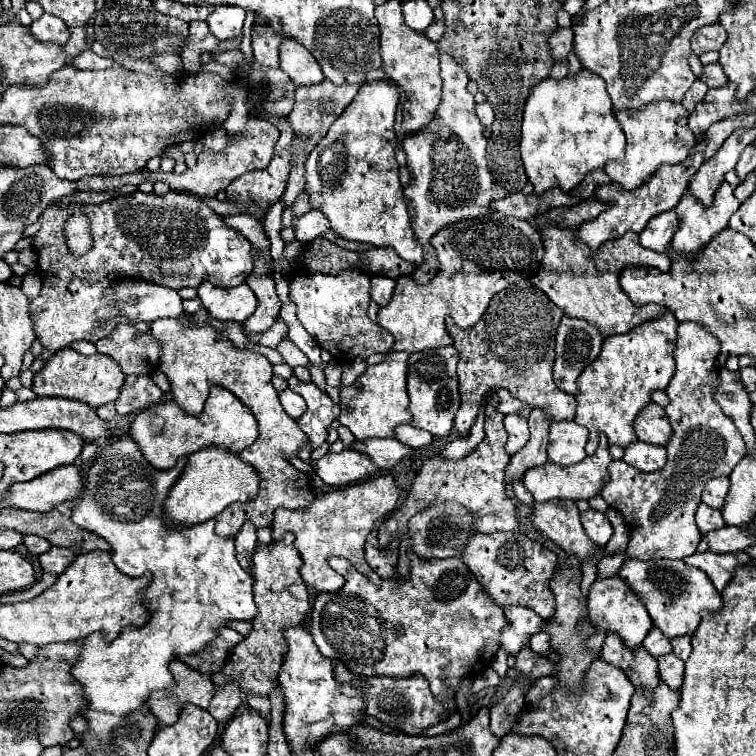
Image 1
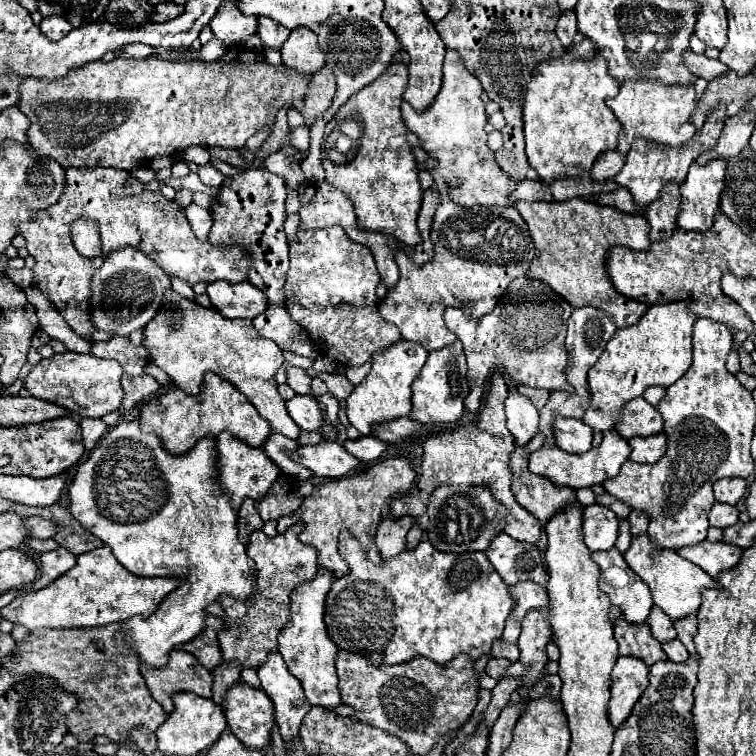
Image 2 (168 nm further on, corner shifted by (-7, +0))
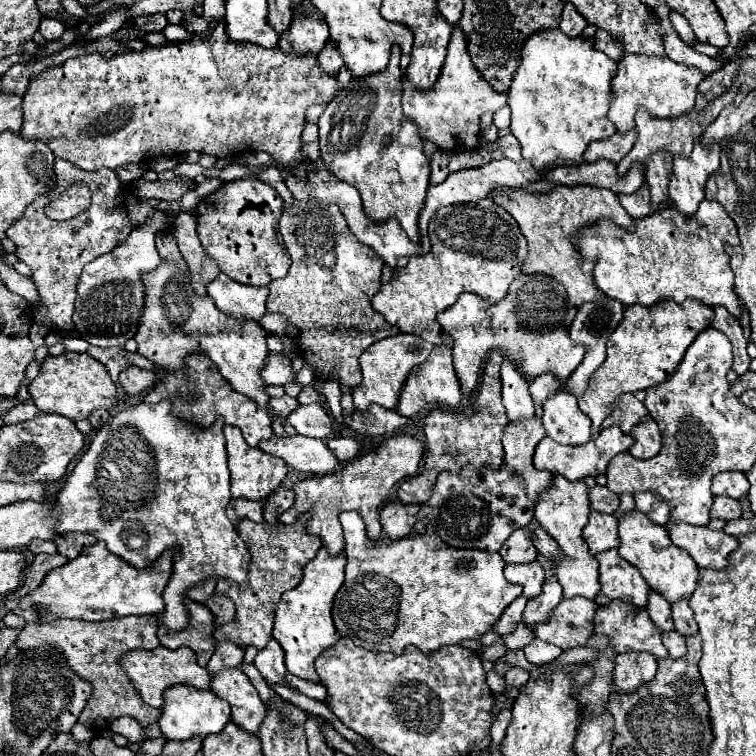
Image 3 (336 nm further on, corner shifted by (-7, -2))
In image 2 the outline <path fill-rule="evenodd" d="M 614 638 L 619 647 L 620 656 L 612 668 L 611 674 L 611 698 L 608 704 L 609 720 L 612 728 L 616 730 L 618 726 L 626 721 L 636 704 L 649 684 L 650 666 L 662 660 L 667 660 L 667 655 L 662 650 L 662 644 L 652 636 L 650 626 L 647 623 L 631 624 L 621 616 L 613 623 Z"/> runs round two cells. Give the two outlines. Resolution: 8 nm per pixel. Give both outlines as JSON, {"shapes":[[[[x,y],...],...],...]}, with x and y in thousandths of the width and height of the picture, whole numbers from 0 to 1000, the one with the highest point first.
{"shapes":[[[[821,815],[812,821],[811,836],[820,868],[844,869],[858,881],[882,873],[882,866],[876,860],[876,852],[862,841],[856,824],[835,825]]],[[[817,868],[808,892],[808,923],[804,931],[806,952],[810,963],[828,954],[858,905],[860,881],[849,872]]]]}

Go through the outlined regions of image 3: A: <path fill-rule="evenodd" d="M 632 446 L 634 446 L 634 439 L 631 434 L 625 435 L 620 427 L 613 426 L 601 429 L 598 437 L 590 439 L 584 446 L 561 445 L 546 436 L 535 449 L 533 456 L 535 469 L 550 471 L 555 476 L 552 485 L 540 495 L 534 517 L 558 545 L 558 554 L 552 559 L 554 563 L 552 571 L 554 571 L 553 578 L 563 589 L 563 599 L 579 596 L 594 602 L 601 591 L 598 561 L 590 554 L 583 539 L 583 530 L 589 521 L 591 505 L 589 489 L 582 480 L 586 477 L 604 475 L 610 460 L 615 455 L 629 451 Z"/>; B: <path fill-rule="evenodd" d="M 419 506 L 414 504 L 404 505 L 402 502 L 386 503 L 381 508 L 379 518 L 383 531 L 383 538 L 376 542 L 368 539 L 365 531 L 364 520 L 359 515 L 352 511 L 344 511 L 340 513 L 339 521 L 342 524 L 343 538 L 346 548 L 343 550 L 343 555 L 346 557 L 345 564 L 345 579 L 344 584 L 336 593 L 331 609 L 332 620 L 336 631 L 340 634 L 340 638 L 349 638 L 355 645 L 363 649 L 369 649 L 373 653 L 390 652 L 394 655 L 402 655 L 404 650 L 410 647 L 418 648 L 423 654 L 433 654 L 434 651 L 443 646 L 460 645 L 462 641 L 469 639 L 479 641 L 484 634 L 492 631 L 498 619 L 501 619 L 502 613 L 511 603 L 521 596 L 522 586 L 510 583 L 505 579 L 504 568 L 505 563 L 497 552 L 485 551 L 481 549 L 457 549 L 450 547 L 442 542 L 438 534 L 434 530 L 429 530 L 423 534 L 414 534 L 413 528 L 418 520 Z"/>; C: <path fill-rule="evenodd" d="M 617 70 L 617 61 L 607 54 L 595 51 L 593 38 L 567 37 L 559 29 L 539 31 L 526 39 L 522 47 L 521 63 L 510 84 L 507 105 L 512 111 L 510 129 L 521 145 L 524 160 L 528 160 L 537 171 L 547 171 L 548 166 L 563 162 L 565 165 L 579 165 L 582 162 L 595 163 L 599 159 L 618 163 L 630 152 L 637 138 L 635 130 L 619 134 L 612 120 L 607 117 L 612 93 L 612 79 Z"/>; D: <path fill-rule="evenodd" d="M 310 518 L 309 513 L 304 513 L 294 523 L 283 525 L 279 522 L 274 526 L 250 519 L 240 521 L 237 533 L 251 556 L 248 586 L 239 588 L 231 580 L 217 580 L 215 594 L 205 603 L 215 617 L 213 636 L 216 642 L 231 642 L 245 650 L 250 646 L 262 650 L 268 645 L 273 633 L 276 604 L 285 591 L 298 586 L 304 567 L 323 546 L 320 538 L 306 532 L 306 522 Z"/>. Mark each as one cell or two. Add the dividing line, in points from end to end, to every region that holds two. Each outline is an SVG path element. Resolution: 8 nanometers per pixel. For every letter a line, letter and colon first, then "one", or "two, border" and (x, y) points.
A: two, border (555, 476), (559, 474), (570, 481), (581, 481)
B: two, border (413, 533), (397, 539), (383, 538)
C: two, border (616, 131), (608, 138), (594, 140), (585, 149), (582, 155), (583, 161)
D: two, border (215, 594), (225, 596), (234, 606), (233, 617), (215, 626)

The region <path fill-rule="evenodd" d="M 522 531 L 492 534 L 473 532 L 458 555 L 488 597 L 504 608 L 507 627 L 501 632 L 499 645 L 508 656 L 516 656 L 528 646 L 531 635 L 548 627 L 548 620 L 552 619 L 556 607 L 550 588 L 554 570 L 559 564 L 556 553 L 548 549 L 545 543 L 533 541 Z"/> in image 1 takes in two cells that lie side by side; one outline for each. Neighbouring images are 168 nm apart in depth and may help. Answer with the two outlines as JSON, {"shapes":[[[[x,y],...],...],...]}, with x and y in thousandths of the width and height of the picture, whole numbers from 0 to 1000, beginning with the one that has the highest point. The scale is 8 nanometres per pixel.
{"shapes":[[[[690,702],[651,706],[626,704],[606,737],[616,745],[639,782],[644,783],[656,800],[664,804],[688,800],[704,806],[717,819],[729,820],[734,812],[735,796],[728,770],[739,746],[738,738],[721,718],[705,716]]],[[[688,800],[667,804],[671,819],[671,829],[665,831],[660,853],[673,866],[683,868],[694,854],[698,854],[700,844],[706,837],[725,829],[725,820],[717,819],[697,803]]]]}

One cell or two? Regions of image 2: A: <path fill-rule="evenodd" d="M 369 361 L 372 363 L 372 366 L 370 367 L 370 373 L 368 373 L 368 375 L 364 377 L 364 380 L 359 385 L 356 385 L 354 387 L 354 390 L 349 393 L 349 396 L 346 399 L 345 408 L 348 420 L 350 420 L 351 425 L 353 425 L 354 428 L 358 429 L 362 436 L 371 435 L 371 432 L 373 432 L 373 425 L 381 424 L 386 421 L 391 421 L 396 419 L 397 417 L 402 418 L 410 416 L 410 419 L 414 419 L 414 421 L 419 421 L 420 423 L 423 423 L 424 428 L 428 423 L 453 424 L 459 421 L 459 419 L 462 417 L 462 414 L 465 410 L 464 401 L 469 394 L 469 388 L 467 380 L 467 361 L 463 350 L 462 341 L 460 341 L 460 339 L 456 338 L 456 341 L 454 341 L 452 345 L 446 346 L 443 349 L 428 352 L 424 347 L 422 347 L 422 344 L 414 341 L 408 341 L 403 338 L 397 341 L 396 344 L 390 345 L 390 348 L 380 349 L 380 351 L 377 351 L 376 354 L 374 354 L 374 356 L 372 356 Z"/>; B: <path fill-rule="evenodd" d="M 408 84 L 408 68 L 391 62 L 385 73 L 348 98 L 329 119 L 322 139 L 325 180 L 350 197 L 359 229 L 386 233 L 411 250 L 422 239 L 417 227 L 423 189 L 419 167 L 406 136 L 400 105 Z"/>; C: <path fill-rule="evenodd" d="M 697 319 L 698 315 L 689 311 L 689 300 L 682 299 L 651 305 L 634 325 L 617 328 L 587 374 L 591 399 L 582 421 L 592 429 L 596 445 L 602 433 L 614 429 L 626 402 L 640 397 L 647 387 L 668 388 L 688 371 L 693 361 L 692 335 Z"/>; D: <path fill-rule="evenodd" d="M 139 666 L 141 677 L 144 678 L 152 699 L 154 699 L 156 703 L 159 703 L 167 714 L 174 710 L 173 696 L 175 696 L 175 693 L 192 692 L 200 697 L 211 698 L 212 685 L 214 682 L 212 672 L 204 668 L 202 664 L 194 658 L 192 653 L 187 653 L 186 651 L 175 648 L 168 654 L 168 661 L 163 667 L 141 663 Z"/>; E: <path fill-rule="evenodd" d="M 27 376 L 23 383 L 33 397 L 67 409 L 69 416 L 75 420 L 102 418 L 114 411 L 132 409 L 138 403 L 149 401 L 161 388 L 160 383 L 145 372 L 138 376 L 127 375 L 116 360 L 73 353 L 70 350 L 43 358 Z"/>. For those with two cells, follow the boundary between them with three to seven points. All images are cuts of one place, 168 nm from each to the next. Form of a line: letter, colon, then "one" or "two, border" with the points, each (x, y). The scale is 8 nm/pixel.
A: two, border (429, 352), (410, 386), (411, 408), (408, 413), (409, 415)
B: one
C: one
D: one
E: two, border (123, 373), (120, 377), (120, 386), (123, 390), (120, 403), (122, 409)

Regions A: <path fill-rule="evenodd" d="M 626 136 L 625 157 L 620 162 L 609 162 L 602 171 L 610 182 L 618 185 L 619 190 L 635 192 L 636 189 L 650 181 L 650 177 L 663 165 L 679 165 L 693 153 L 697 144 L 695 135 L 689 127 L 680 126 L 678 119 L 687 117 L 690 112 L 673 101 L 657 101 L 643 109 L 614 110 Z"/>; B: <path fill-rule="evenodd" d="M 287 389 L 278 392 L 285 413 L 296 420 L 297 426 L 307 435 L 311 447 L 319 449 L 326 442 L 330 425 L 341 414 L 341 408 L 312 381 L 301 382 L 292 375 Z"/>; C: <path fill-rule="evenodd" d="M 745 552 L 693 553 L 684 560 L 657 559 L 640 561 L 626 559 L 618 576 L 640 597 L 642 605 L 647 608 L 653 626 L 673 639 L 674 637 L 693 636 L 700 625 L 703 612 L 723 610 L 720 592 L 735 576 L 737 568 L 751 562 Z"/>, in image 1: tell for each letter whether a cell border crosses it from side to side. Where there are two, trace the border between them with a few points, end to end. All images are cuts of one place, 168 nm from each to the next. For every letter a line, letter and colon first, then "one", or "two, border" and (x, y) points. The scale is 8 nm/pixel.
A: one
B: two, border (288, 387), (294, 390), (305, 404), (304, 411), (295, 419)
C: two, border (684, 559), (688, 564), (697, 566), (719, 592)

